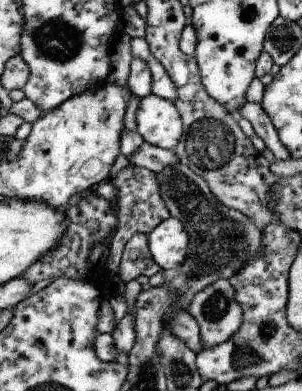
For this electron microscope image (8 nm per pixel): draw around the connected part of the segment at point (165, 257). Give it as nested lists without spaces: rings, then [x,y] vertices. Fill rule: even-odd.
[[[170,216],[146,235],[151,254],[161,269],[184,263],[191,236],[178,218]]]

